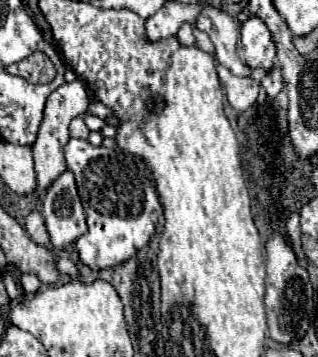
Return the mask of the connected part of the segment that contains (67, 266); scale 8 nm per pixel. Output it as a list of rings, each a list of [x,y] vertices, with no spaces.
[[[57,257],[57,269],[59,269],[59,273],[67,273],[71,277],[79,277],[81,275],[81,271],[77,269],[77,265],[71,259],[59,259]]]

